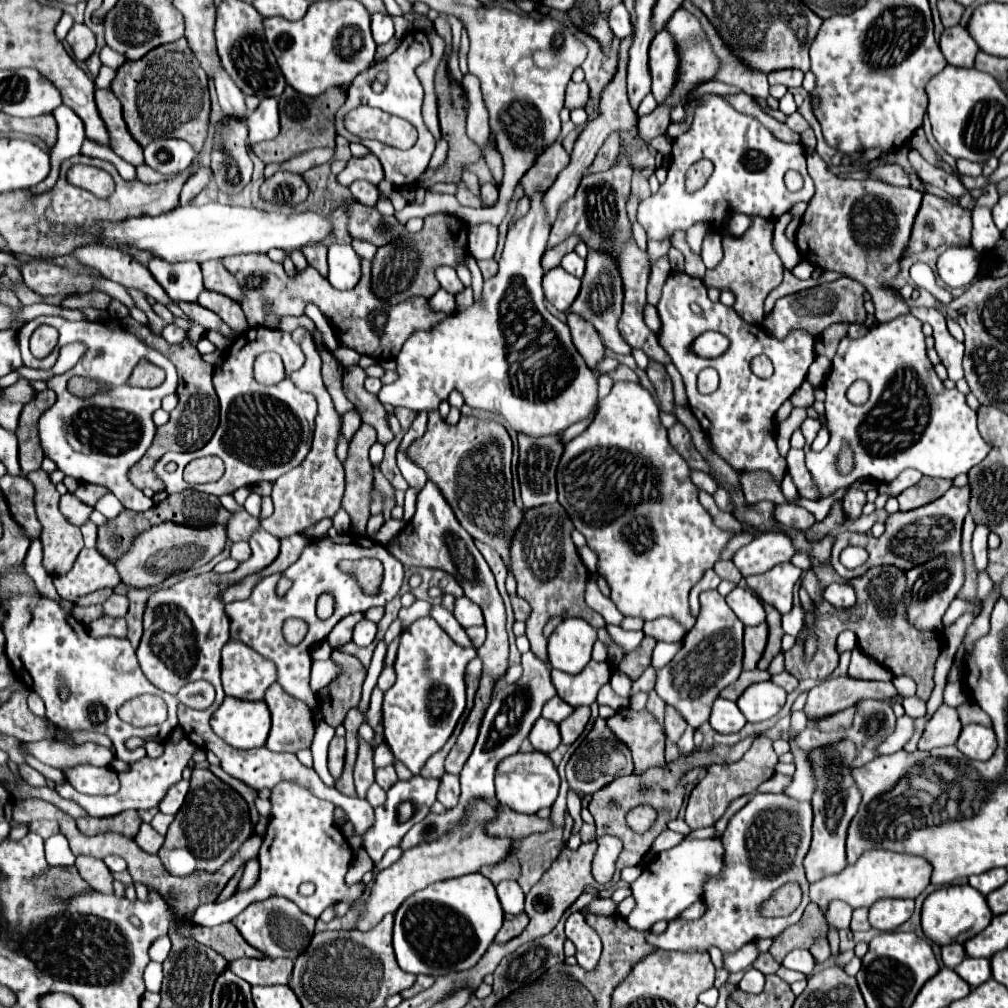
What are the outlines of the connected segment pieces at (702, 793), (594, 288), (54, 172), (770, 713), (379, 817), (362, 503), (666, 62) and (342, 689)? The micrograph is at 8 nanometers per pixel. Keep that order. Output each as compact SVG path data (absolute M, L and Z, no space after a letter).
M765 735L755 737L751 749L735 763L725 763L725 765L709 765L707 775L693 787L687 803L687 813L685 821L691 829L699 827L709 827L715 825L725 809L731 805L731 801L739 799L741 795L755 795L759 785L765 783L767 779L773 777L775 765L777 765L777 753L773 751L773 741L767 739Z
M589 249L587 271L583 275L581 291L579 291L577 299L573 301L573 313L591 321L593 327L597 329L597 333L601 335L601 339L607 339L607 347L613 353L631 355L631 347L625 345L625 341L621 339L619 329L617 329L617 321L621 317L621 305L623 305L623 281L621 281L619 269L617 269L617 261L613 261L613 257L609 257L609 253L597 253L595 249Z
M61 105L53 111L53 117L57 119L57 143L51 149L51 173L45 181L41 181L41 185L35 185L33 189L25 189L29 193L45 193L51 191L51 187L55 185L57 177L59 177L59 167L65 159L79 155L81 143L85 139L85 127L83 121L75 115L73 109Z
M773 681L751 685L737 699L737 705L749 723L759 723L775 717L785 705L785 689L775 685Z
M413 775L409 781L397 781L387 791L387 801L381 807L375 809L373 827L363 835L363 847L367 849L367 853L373 859L373 863L379 863L383 859L385 851L389 847L399 845L401 839L405 837L405 833L429 813L431 805L435 803L437 787L439 787L439 779L427 779L423 775Z
M361 425L351 439L349 457L345 461L345 495L341 507L351 517L351 529L365 535L365 525L369 519L369 505L373 493L373 467L369 463L369 447L377 441L375 429L371 425Z
M663 29L661 33L655 35L649 47L649 71L651 71L651 81L653 81L651 93L659 103L663 103L669 97L675 85L677 63L679 61L677 61L673 37L667 33L667 29Z
M337 649L331 653L331 659L339 663L343 671L335 679L335 683L331 683L327 689L323 689L317 695L317 703L319 703L319 709L323 711L323 719L335 727L343 723L351 707L359 705L361 685L365 681L365 669L359 659L355 659L353 655L341 653Z

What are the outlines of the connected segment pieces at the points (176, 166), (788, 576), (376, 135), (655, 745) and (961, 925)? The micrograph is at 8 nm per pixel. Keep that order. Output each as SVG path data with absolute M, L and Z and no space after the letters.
M157 139L145 147L145 165L163 173L175 175L191 165L195 151L181 139Z
M779 563L767 573L747 577L747 585L769 605L773 605L781 615L791 611L793 587L801 579L801 569L791 563Z
M371 107L349 111L345 115L345 129L361 139L377 139L397 149L409 149L417 141L417 131L405 119Z
M621 709L607 719L607 725L631 749L635 773L643 773L649 767L665 767L665 737L651 713L645 709Z
M951 885L951 887L941 887L933 891L921 911L921 927L923 933L937 945L949 945L949 943L965 943L967 939L975 937L981 933L989 923L991 923L991 909L985 901L985 897L973 889L971 885Z

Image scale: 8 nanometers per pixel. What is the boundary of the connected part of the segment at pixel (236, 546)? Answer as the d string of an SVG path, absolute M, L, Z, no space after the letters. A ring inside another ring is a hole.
M245 541L233 543L233 545L231 545L231 557L233 557L235 561L239 561L239 563L243 563L245 559L249 559L249 557L251 557L249 543L245 543Z

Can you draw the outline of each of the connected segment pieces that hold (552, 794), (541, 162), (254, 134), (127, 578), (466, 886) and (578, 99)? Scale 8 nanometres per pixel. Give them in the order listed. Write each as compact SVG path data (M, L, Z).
M541 751L515 753L499 763L495 775L495 789L497 789L497 801L507 805L509 809L517 813L537 813L543 807L551 807L553 801L557 799L559 775L549 755Z
M553 143L549 149L545 149L541 153L541 157L537 157L537 161L533 163L533 167L523 175L521 183L525 187L525 195L531 197L539 185L543 189L549 189L549 185L553 185L553 181L557 179L557 175L569 165L569 155L563 149L561 143Z
M267 97L259 103L259 107L247 117L249 127L249 143L257 145L267 139L275 139L279 133L279 111L277 111L277 99Z
M161 523L155 525L141 535L135 537L129 553L123 553L121 559L115 561L115 569L121 575L121 581L131 587L151 587L165 581L169 575L177 571L197 569L209 563L215 555L219 555L227 541L225 525L209 525L209 527L187 527L177 523Z
M481 873L433 883L417 891L395 913L393 949L403 971L445 975L471 969L493 943L503 923L503 909L493 883Z
M571 81L567 85L567 93L565 93L565 107L571 111L571 109L577 109L577 107L585 107L589 99L589 87L587 83L575 83Z

